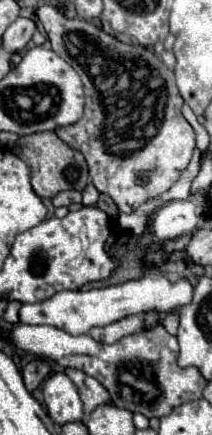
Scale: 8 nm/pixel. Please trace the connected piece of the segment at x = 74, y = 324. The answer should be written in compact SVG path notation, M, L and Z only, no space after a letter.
M147 273L139 281L127 281L121 285L109 285L109 287L89 289L89 291L59 291L45 301L23 305L19 309L19 319L21 323L53 325L71 335L81 335L81 333L89 333L91 327L105 327L127 315L147 313L147 311L167 313L171 309L179 309L187 305L191 297L193 297L193 285L187 279L169 281L165 275Z

